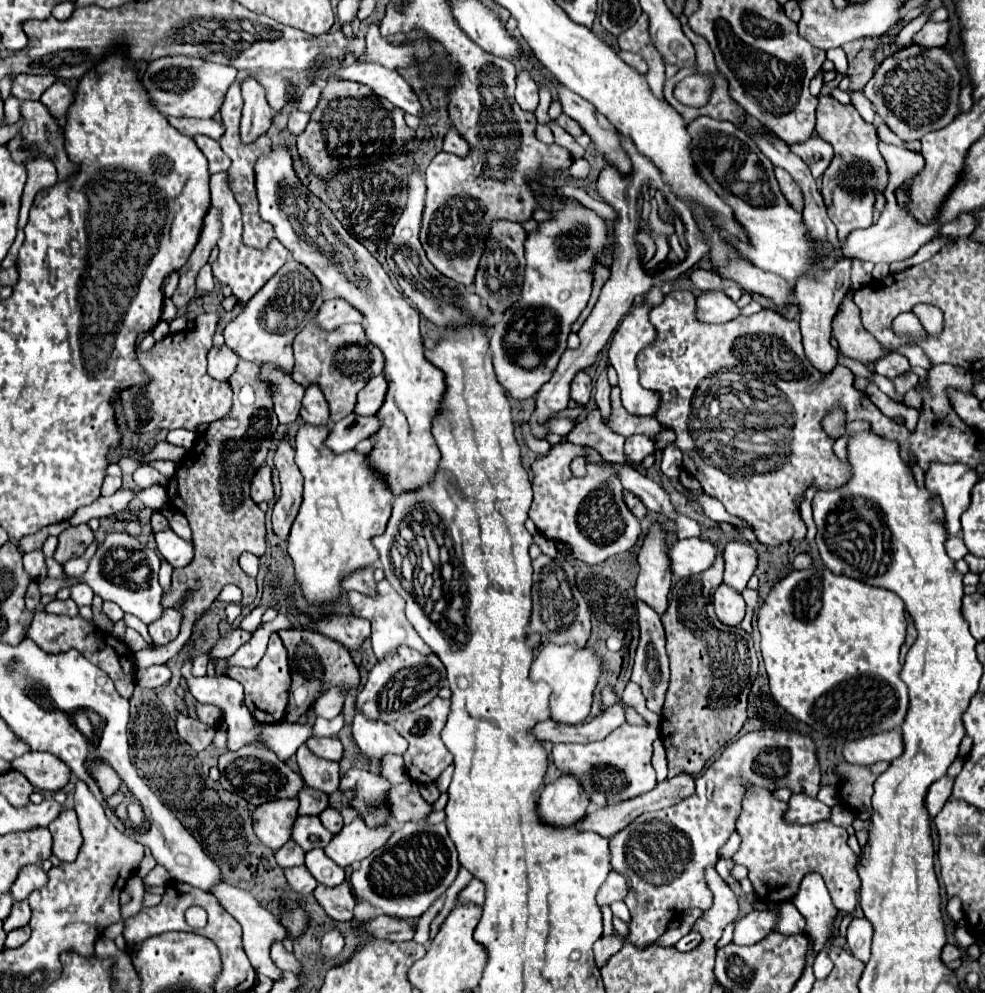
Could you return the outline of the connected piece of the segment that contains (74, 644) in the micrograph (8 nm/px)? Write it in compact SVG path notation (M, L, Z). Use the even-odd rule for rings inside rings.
M44 610L34 612L34 620L30 624L28 630L28 638L32 638L40 648L44 648L44 652L68 652L70 648L76 648L80 654L84 654L86 658L90 658L92 664L100 666L116 684L116 690L122 698L130 700L132 692L134 692L134 684L136 684L136 662L134 662L134 654L128 648L128 644L116 640L112 634L104 634L98 628L94 628L94 624L90 620L84 620L82 616L56 616L56 614L48 614Z

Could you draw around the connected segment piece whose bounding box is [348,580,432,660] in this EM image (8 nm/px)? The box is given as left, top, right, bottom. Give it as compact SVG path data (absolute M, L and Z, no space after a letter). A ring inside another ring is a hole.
M388 580L378 582L376 586L376 596L366 596L360 592L348 592L348 604L354 616L366 618L372 622L372 648L378 660L382 660L386 656L386 652L390 652L392 648L400 646L400 644L408 644L410 648L416 648L422 654L430 654L432 650L420 640L420 636L416 634L416 630L412 628L412 624L408 622L406 614L404 614L404 600L402 596L388 584Z

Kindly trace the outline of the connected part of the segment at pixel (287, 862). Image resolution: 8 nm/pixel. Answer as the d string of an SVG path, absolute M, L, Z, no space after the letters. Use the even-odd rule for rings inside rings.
M288 840L278 852L276 852L276 862L282 868L290 868L290 866L298 866L304 864L304 850L300 846L296 846L292 840Z

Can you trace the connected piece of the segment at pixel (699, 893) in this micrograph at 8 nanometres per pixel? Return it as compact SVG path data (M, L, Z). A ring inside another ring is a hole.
M762 728L748 732L734 742L730 742L722 756L696 780L696 790L692 796L680 800L678 804L646 812L638 816L634 822L630 822L624 830L620 830L616 836L610 838L610 866L612 870L620 872L628 882L628 894L624 902L628 902L630 910L630 924L628 934L614 934L612 938L600 938L594 944L594 960L596 966L602 968L606 962L622 948L624 942L634 944L638 950L648 948L654 944L670 924L672 918L678 918L688 908L700 908L708 910L712 906L712 892L704 884L704 868L708 864L718 862L718 850L726 844L730 834L734 832L736 816L740 814L740 800L744 796L744 784L762 784L762 788L790 788L794 794L802 792L808 796L816 796L820 788L820 766L816 756L816 744L810 736L798 734L794 730L776 730L776 728Z

